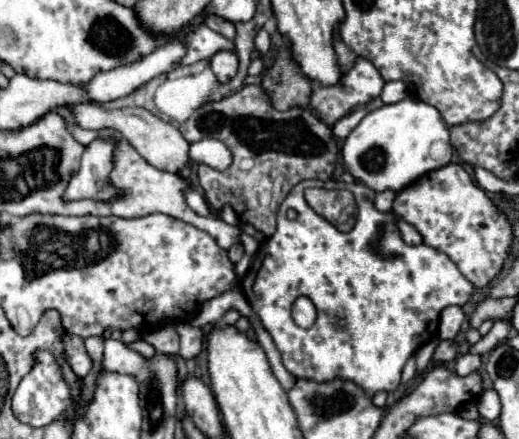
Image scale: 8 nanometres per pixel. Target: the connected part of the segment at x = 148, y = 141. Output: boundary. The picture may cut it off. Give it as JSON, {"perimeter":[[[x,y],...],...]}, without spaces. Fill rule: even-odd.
{"perimeter":[[[94,101],[66,105],[74,117],[74,123],[82,129],[114,129],[118,131],[148,163],[160,167],[162,171],[178,173],[188,163],[188,147],[190,143],[180,135],[180,131],[168,121],[152,115],[140,107],[124,107],[124,109],[104,109]]]}

